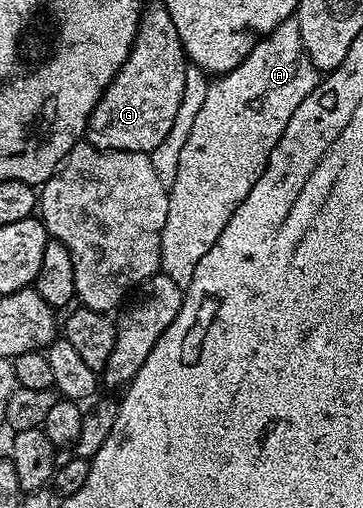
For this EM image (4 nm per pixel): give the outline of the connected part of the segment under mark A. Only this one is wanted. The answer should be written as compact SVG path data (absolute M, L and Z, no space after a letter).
M289 19L280 24L267 37L257 40L250 55L246 55L228 73L219 74L209 84L206 91L206 103L202 103L202 111L198 111L198 115L194 115L194 127L190 127L190 135L186 135L186 143L182 143L182 151L178 155L178 175L168 190L168 210L166 211L166 227L162 231L160 264L163 274L174 279L174 283L178 283L181 287L187 287L190 284L194 275L194 267L198 267L198 259L202 259L202 255L206 255L206 251L210 251L210 247L214 247L214 243L218 243L218 235L222 235L222 231L226 231L226 223L230 223L234 211L238 211L238 207L244 202L246 195L250 195L250 187L254 187L254 183L258 183L262 171L266 171L270 151L274 151L278 139L282 139L282 131L286 131L286 123L290 123L290 115L294 115L294 111L298 111L298 103L302 103L302 99L306 99L306 95L310 95L310 91L314 91L317 83L318 70L313 67L311 59L302 47L302 35L298 31L298 23L295 19Z

